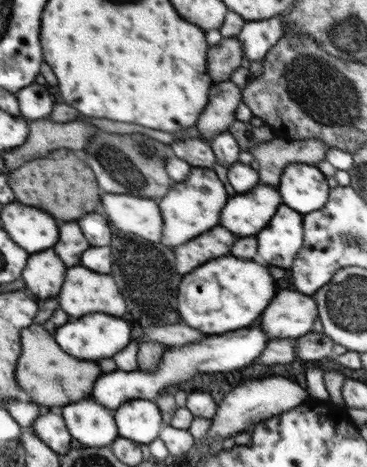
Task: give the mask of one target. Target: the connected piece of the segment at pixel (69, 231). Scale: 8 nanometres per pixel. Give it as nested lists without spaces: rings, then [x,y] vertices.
[[[66,222],[60,226],[60,240],[56,242],[54,250],[66,266],[76,266],[82,258],[82,252],[90,248],[88,240],[82,236],[80,226],[76,222]]]

